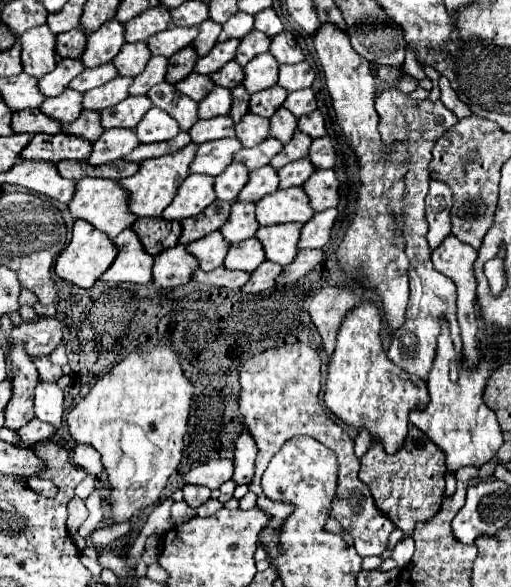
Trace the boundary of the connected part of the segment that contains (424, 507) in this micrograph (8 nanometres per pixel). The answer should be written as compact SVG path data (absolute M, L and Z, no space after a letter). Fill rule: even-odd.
M411 427L407 441L401 451L387 455L381 443L373 441L371 449L361 457L359 477L371 489L377 509L403 531L403 539L413 535L417 523L431 519L441 509L445 489L445 455L433 441L421 435L419 429Z

